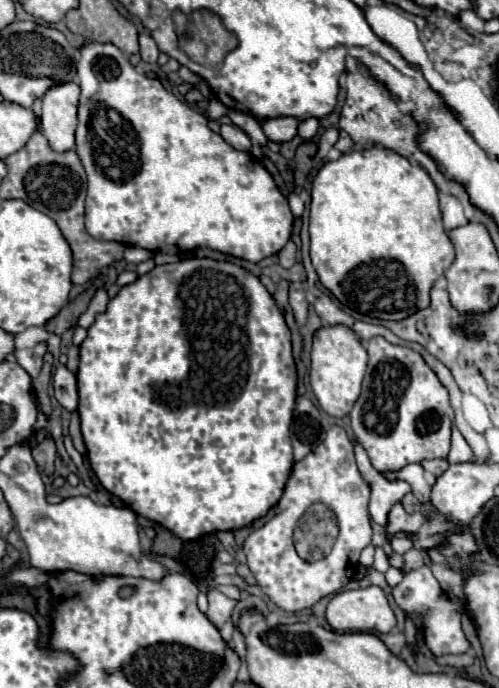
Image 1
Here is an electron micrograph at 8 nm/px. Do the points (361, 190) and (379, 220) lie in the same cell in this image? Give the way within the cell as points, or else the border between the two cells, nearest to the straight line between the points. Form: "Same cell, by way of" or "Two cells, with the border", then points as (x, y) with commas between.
Same cell, by way of (364, 200), (378, 221)

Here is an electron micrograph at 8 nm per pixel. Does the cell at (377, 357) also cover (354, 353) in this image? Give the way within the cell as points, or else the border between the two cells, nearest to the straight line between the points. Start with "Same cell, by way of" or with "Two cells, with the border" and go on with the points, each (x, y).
Two cells, with the border (348, 419), (350, 412), (353, 410), (354, 404), (356, 404), (357, 399), (360, 397), (365, 371), (367, 370), (368, 355), (364, 347), (364, 342)

